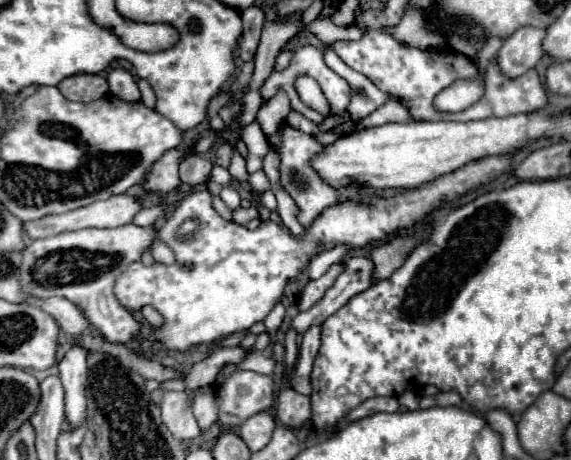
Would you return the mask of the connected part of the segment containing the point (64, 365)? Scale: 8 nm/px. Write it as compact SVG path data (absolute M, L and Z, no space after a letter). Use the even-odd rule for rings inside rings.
M74 341L74 345L56 363L58 377L66 391L66 429L76 429L86 415L86 355L88 349Z

